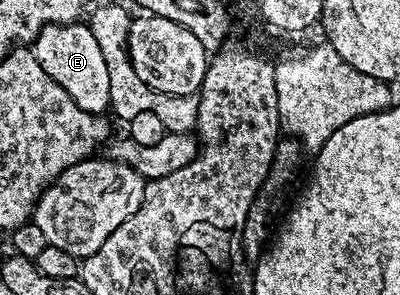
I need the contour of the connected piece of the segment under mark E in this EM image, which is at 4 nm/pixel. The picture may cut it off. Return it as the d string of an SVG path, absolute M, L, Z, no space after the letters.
M84 22L71 24L48 24L31 45L30 50L38 58L38 66L74 98L82 110L104 114L109 111L111 70L106 66L106 58L102 54L102 46L98 46L98 38L94 38L91 27Z

